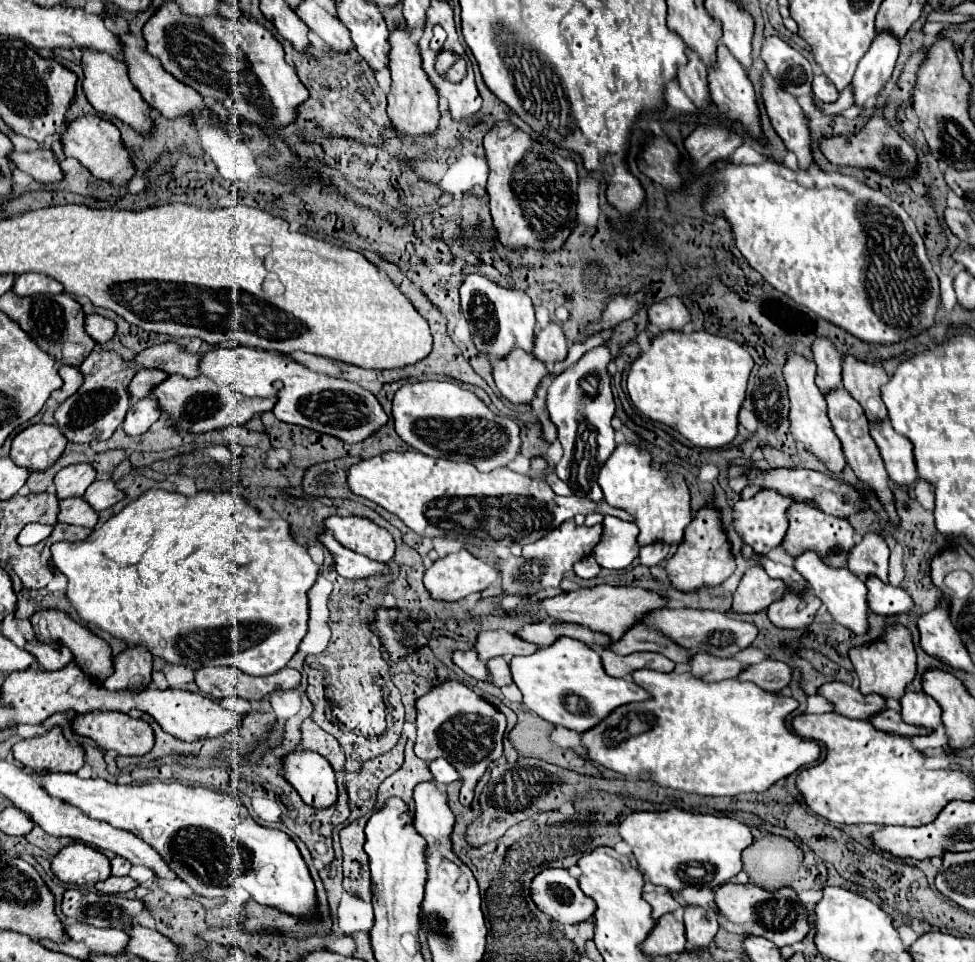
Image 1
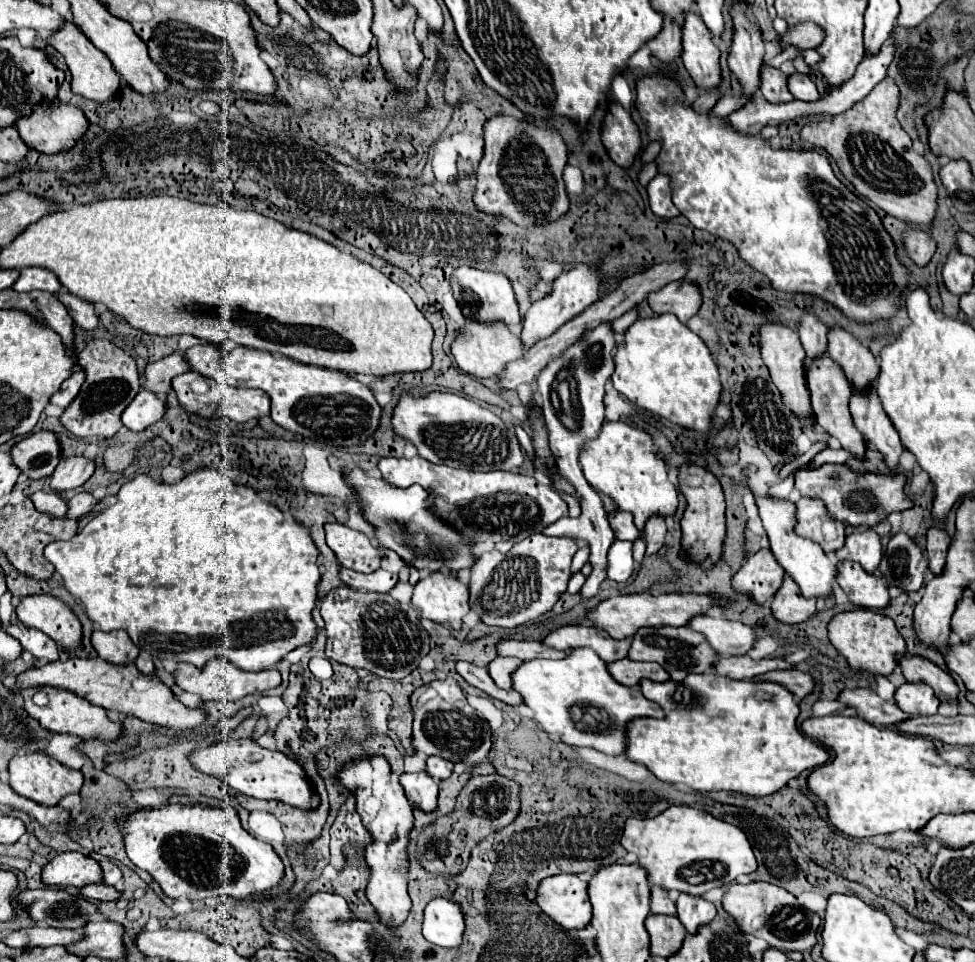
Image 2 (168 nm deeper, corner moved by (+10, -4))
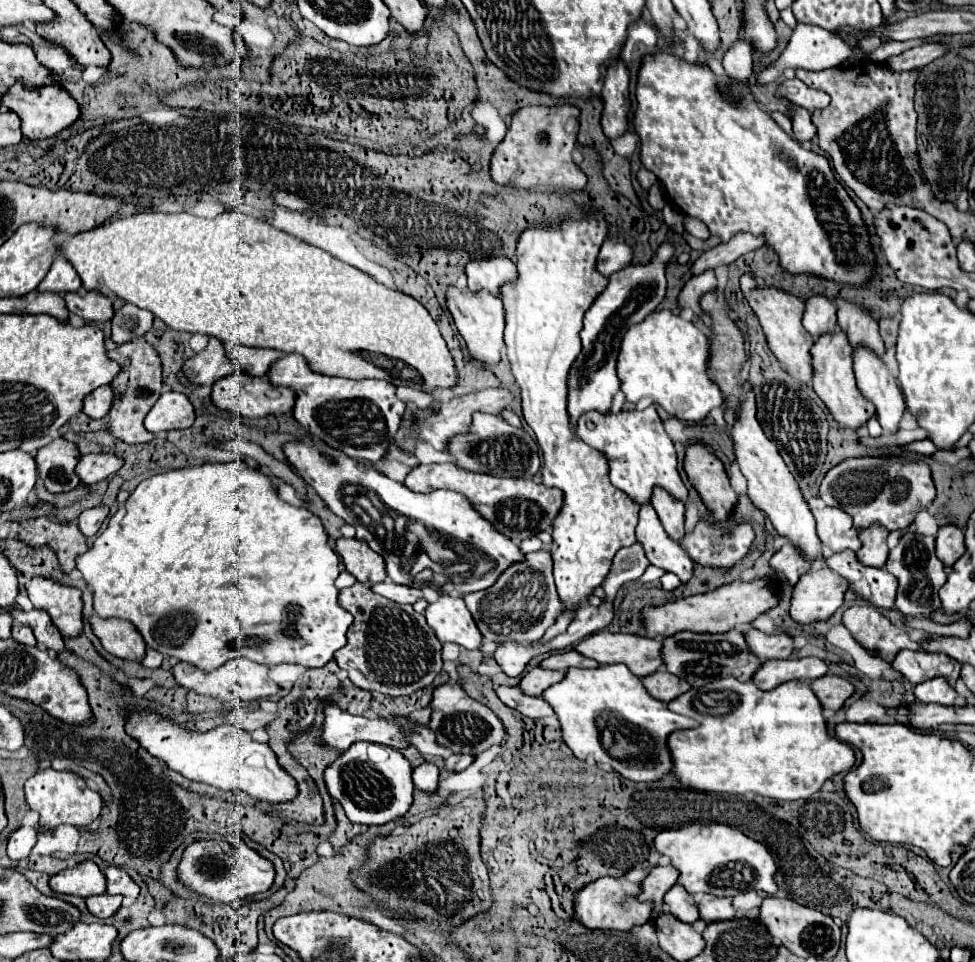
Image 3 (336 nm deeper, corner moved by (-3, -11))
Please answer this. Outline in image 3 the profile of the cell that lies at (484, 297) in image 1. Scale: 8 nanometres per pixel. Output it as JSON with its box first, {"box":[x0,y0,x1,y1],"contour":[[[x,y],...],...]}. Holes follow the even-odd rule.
{"box":[467,256,515,294],"contour":[[[495,256],[495,258],[479,258],[467,264],[467,278],[469,288],[475,290],[491,290],[493,294],[499,294],[499,288],[505,282],[515,280],[515,264],[507,256]]]}

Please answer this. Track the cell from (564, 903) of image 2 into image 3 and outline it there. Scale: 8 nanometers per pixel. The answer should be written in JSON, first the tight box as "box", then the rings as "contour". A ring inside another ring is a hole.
{"box":[575,878,653,930],"contour":[[[599,878],[587,884],[575,894],[575,916],[591,930],[631,930],[651,920],[653,904],[639,900],[641,882],[629,882],[627,878]]]}

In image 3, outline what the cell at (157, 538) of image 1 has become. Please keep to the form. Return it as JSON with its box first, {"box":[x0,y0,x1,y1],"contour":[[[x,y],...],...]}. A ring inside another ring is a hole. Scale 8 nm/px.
{"box":[77,460,353,672],"contour":[[[241,460],[233,462],[205,462],[201,466],[189,466],[179,470],[161,472],[145,478],[127,498],[127,502],[111,516],[107,530],[95,540],[93,548],[77,558],[77,570],[83,574],[87,584],[95,594],[95,612],[101,618],[123,618],[135,624],[149,648],[159,650],[163,656],[175,656],[177,660],[189,662],[205,672],[211,672],[225,664],[229,658],[249,658],[253,662],[271,666],[271,664],[301,664],[307,668],[323,668],[333,660],[335,650],[345,646],[345,632],[353,622],[353,616],[339,606],[335,588],[335,578],[339,576],[339,556],[329,546],[327,532],[321,520],[311,514],[307,508],[297,508],[279,498],[271,476],[263,474],[259,468],[251,468]],[[171,622],[181,622],[173,628]]]}

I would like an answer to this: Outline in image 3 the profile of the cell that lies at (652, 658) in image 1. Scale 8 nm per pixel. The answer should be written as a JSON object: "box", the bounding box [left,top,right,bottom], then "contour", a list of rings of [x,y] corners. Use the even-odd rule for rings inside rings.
{"box":[643,670,691,704],"contour":[[[657,670],[655,674],[649,674],[647,678],[643,678],[643,686],[653,698],[665,704],[669,704],[671,700],[675,700],[677,696],[685,694],[691,688],[683,678],[673,676],[671,672],[665,672],[665,670]]]}

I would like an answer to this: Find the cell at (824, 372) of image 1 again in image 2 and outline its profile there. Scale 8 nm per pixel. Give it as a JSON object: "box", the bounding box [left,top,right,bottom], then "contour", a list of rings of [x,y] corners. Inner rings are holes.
{"box":[798,313,828,363],"contour":[[[806,313],[800,321],[798,327],[800,333],[800,341],[802,347],[806,351],[806,363],[814,361],[816,357],[822,357],[826,353],[826,345],[828,345],[828,329],[824,323],[820,323],[814,315]]]}

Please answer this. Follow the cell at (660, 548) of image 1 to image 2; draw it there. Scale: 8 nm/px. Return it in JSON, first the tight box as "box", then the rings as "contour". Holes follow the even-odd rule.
{"box":[644,517,666,557],"contour":[[[652,517],[646,523],[644,529],[644,541],[646,541],[646,557],[658,553],[664,545],[664,535],[666,535],[666,523],[664,517]]]}

